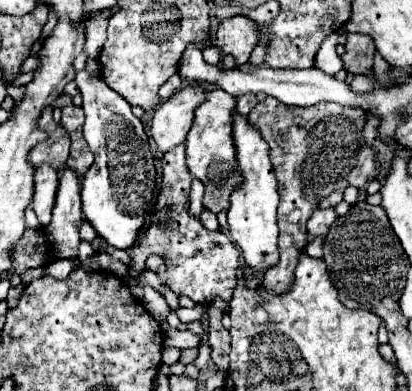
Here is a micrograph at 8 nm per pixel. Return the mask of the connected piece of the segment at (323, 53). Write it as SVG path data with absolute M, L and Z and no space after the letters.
M332 32L330 36L326 36L324 44L320 46L320 52L316 54L316 68L320 68L324 74L330 74L330 76L334 76L336 72L344 70L344 62L336 54L338 36L340 36L338 32Z

